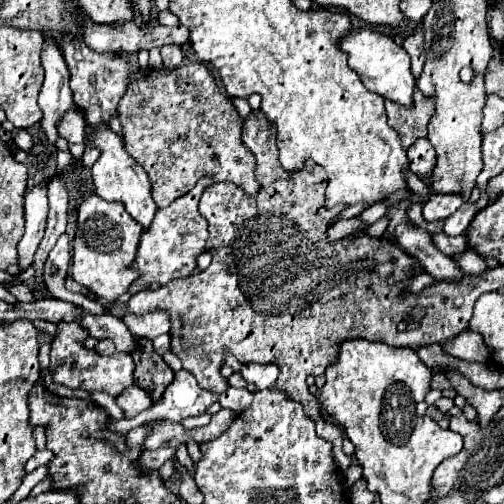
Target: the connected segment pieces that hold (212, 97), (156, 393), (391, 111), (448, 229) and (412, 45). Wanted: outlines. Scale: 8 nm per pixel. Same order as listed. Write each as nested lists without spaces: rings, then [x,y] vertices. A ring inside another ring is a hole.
[[[188,62],[174,72],[162,68],[130,82],[128,92],[120,102],[118,118],[124,128],[126,152],[146,170],[158,208],[164,208],[182,194],[190,192],[204,174],[214,174],[216,182],[234,182],[242,186],[246,194],[258,192],[254,156],[240,140],[244,118],[240,118],[230,96],[218,86],[214,74],[208,70],[206,64]]]
[[[138,340],[138,348],[132,352],[132,360],[134,360],[134,364],[136,364],[136,368],[134,368],[134,382],[136,382],[140,388],[144,388],[154,402],[158,402],[158,400],[162,398],[162,394],[164,394],[164,388],[172,382],[174,372],[172,372],[170,366],[162,360],[162,356],[152,348],[152,342],[150,342],[150,340]]]
[[[418,88],[414,90],[414,104],[410,108],[402,108],[392,100],[386,100],[388,124],[400,134],[404,150],[408,150],[418,138],[426,138],[426,128],[430,116],[434,116],[434,100],[426,100]]]
[[[486,194],[480,196],[480,200],[478,200],[476,204],[464,202],[450,218],[444,220],[444,234],[448,234],[448,236],[460,236],[460,234],[464,234],[464,230],[466,230],[468,224],[472,222],[474,214],[476,214],[478,210],[482,210],[486,204],[488,204]]]
[[[422,24],[416,26],[416,30],[404,38],[402,46],[406,48],[406,52],[412,58],[412,74],[418,80],[420,72],[422,72],[422,64],[424,64],[424,32],[422,32]]]

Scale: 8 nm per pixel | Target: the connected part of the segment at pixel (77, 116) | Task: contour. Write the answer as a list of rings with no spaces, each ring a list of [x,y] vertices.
[[[76,108],[68,110],[62,116],[62,120],[58,122],[58,134],[62,138],[66,138],[68,142],[74,142],[74,144],[82,144],[84,142],[84,130],[86,130],[84,114],[78,112]]]

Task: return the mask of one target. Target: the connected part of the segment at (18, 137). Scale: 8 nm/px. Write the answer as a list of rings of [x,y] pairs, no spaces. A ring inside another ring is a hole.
[[[12,128],[12,138],[14,138],[14,144],[16,144],[20,150],[24,150],[24,152],[30,152],[30,148],[34,146],[30,134],[28,134],[26,130],[22,130],[22,128]]]

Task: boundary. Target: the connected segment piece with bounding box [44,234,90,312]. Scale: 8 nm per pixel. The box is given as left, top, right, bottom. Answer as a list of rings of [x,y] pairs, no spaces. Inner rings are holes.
[[[62,234],[58,238],[56,246],[50,250],[48,260],[44,264],[44,284],[46,284],[46,288],[50,290],[50,294],[54,298],[72,302],[72,304],[76,304],[76,306],[80,306],[88,312],[90,298],[86,298],[82,294],[76,294],[76,292],[70,292],[64,286],[64,280],[66,280],[66,274],[68,274],[68,264],[70,264],[70,246],[68,246],[68,242],[70,242],[68,236]]]

